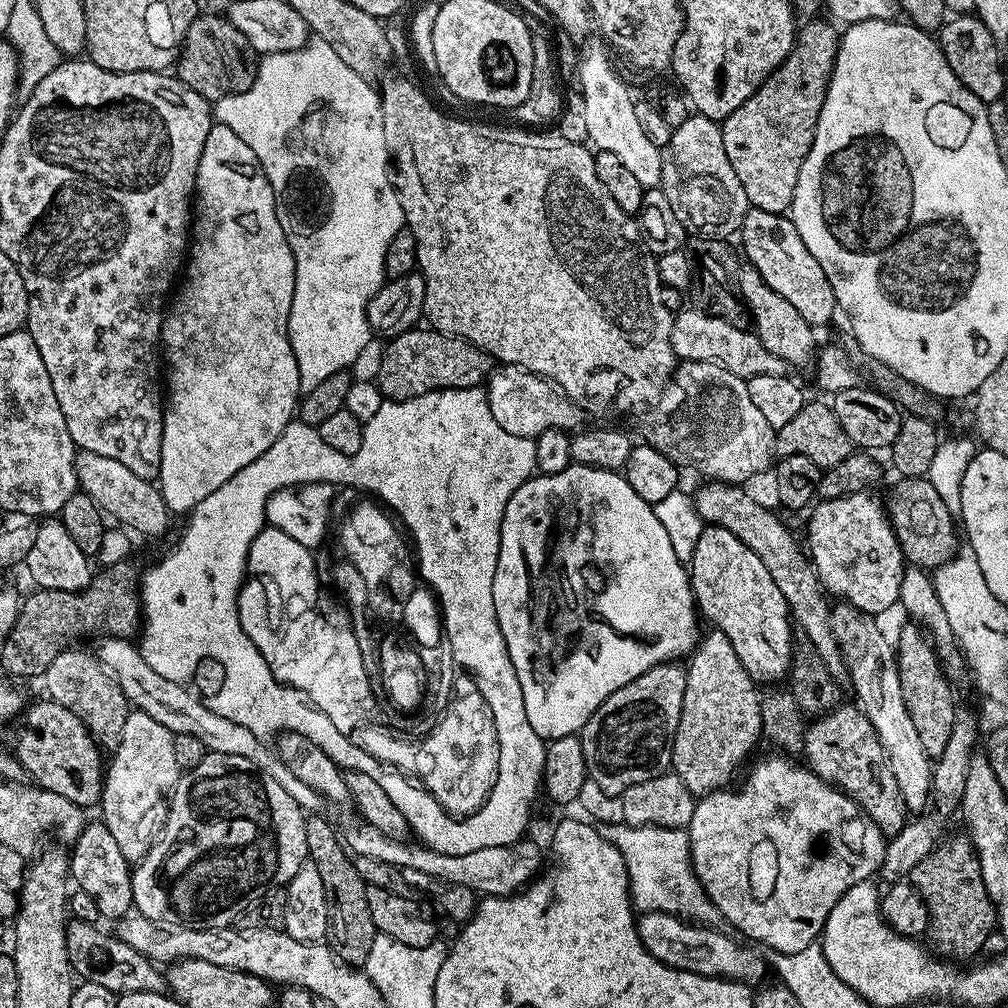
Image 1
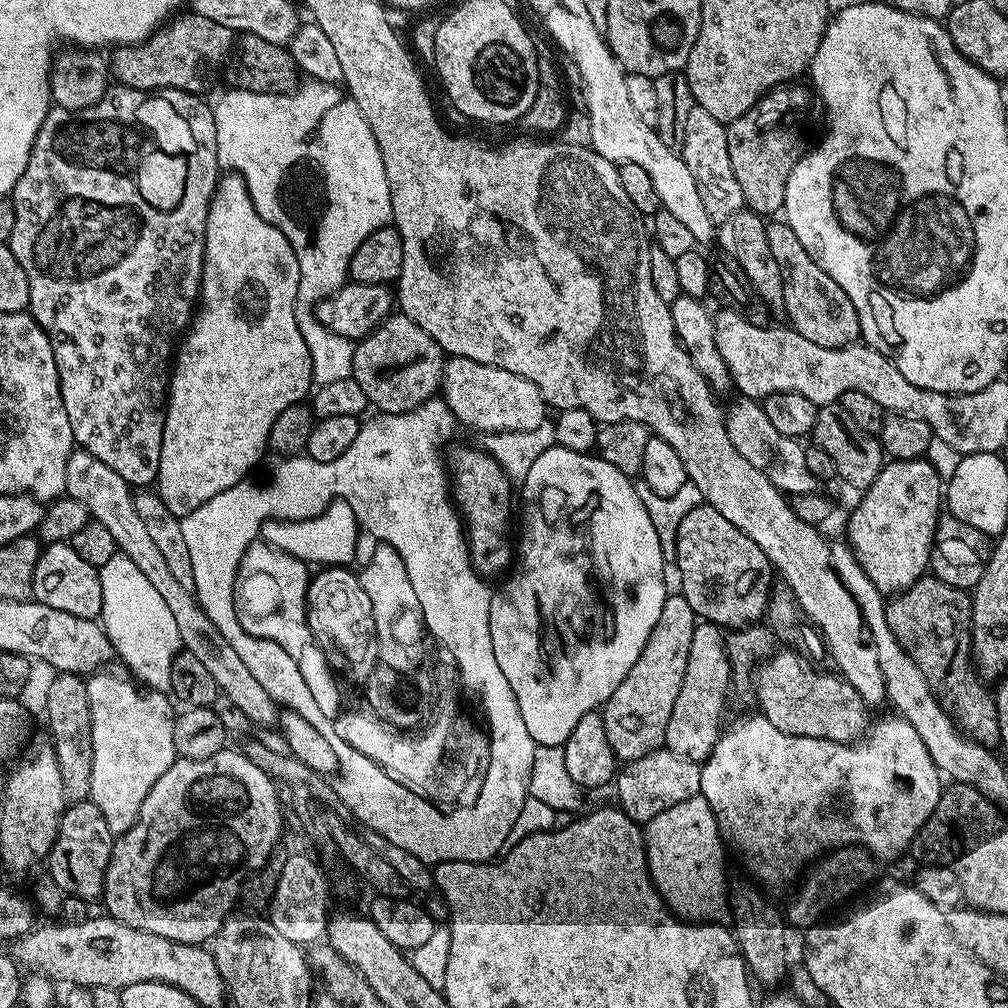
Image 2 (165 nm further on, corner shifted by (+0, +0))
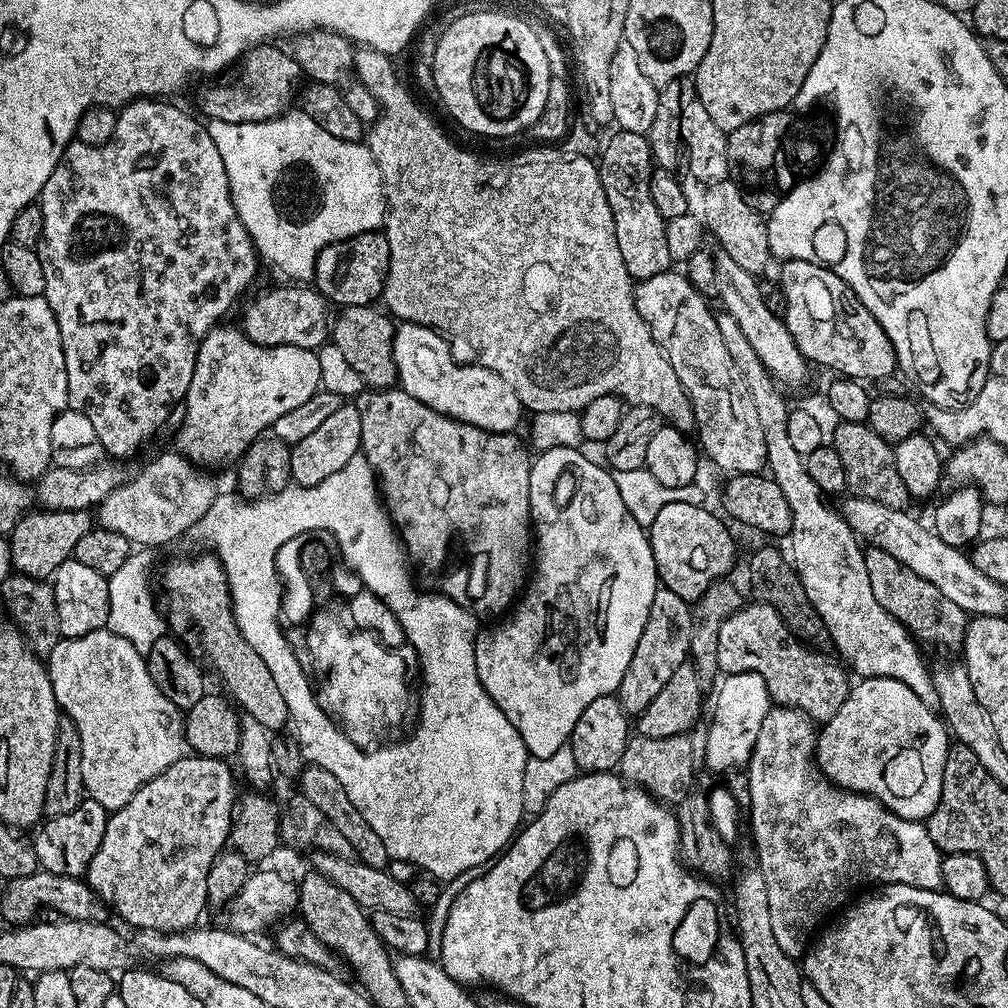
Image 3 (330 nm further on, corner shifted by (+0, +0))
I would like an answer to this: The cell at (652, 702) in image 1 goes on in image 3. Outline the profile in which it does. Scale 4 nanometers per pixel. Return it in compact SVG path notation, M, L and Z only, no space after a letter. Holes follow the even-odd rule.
M657 587L654 602L650 602L650 614L646 618L642 638L638 638L638 646L634 646L634 658L630 658L630 666L626 666L626 674L622 674L618 689L620 704L629 717L635 718L644 712L646 706L658 698L662 686L670 682L674 670L689 659L691 633L692 609L689 601L678 598L674 590Z

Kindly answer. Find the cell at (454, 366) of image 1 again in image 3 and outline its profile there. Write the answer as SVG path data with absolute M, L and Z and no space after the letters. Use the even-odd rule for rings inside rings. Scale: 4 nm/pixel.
M376 306L341 307L330 324L331 347L342 350L346 362L358 370L365 385L372 390L383 390L397 383L394 362L394 334L397 325L387 311Z

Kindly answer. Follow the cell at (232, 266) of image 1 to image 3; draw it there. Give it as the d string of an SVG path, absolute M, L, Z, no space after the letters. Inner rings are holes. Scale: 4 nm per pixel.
M217 326L206 334L194 362L194 378L190 378L188 393L182 401L184 425L176 436L174 448L197 466L220 464L223 460L239 461L246 449L265 435L282 414L294 410L294 406L302 406L306 398L321 391L318 358L313 349L298 346L263 348L261 344L250 342L239 327L224 327Z

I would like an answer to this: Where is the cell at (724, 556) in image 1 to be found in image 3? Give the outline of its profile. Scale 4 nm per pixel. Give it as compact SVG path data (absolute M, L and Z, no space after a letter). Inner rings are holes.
M670 502L658 510L658 518L646 531L659 583L689 602L706 594L715 580L725 579L736 560L736 544L727 526L704 504Z

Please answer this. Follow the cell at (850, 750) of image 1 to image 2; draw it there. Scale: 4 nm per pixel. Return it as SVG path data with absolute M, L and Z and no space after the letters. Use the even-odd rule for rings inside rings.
M780 650L757 667L754 673L754 697L760 703L759 711L778 730L791 736L812 736L815 740L833 740L839 744L851 744L865 735L869 727L869 709L864 699L846 682L843 676L828 672L815 672L806 663L805 657L795 650Z

